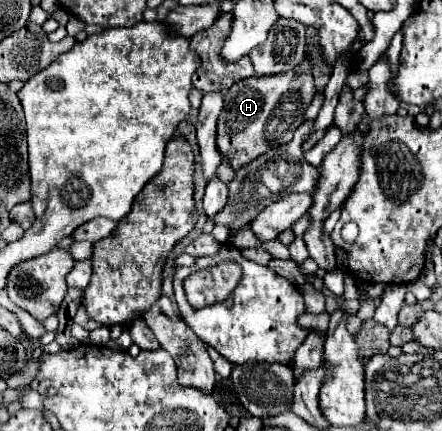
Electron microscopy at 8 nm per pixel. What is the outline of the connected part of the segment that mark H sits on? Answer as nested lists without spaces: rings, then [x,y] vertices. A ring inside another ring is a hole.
[[[304,59],[298,69],[280,75],[248,77],[224,93],[224,109],[216,125],[216,145],[222,157],[230,157],[232,169],[242,169],[278,141],[290,141],[296,125],[302,123],[304,111],[316,95],[310,63]],[[266,125],[266,135],[264,135]]]

